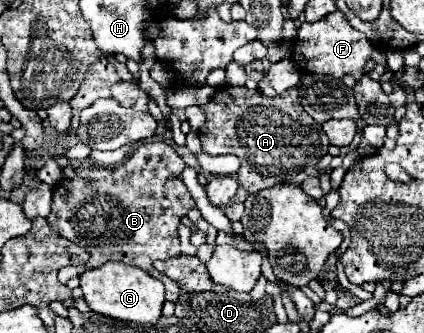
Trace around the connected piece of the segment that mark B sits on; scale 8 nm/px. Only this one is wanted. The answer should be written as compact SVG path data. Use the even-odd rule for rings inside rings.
M161 141L139 145L127 163L115 167L95 167L85 161L77 169L75 179L65 179L55 185L53 209L47 223L61 237L81 247L89 247L91 259L87 269L101 267L107 261L121 261L139 267L163 281L167 301L177 301L177 283L159 273L153 267L153 261L181 253L177 229L181 217L195 207L191 193L181 181L183 167L185 163L173 147ZM85 179L93 179L95 183L87 185Z

